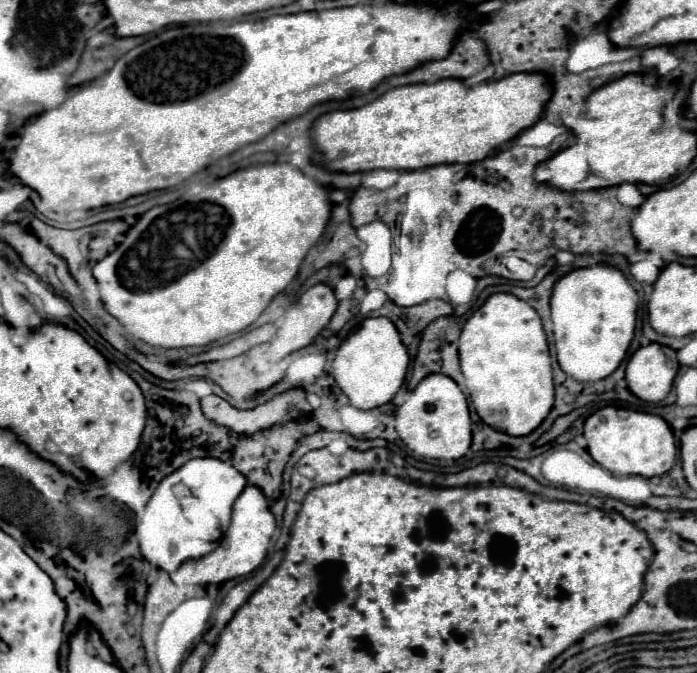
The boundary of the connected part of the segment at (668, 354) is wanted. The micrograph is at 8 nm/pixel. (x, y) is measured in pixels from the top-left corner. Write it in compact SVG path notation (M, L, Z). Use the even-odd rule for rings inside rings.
M660 343L640 347L626 363L628 389L642 401L662 401L672 389L678 367L680 363L674 349Z

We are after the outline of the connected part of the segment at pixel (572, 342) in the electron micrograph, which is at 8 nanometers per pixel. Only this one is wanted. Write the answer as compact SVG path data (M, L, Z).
M598 263L572 269L554 283L550 311L554 323L556 359L562 371L578 381L608 377L626 357L636 327L638 295L616 267Z

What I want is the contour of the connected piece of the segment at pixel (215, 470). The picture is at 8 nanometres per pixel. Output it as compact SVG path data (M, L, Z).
M196 457L184 463L174 473L166 475L156 487L152 499L148 501L144 515L136 523L136 535L144 559L158 569L174 573L186 559L198 559L210 553L218 545L224 531L228 529L232 503L244 487L246 487L246 477L242 473L236 473L236 469L232 469L230 463L216 461L216 457Z

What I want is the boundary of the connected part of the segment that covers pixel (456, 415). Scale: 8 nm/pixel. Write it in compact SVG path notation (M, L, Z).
M442 373L424 377L412 391L410 399L396 411L396 431L404 443L420 457L432 459L460 459L472 443L472 421L468 401L456 381Z

